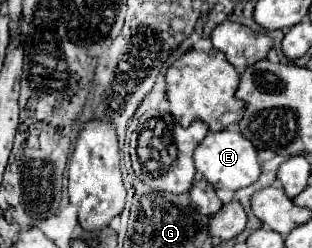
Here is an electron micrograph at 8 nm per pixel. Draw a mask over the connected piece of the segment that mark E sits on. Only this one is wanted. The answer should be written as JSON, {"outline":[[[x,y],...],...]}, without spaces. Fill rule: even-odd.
{"outline":[[[224,129],[220,133],[208,133],[204,141],[194,151],[194,165],[196,171],[210,181],[216,189],[232,189],[238,191],[256,183],[260,177],[260,163],[256,147],[236,129]]]}

